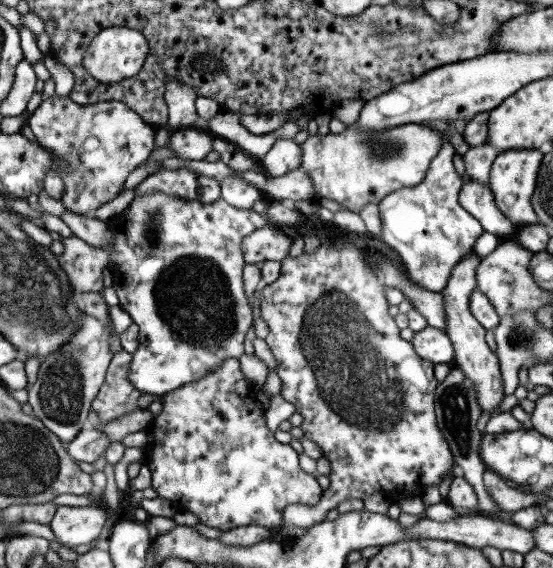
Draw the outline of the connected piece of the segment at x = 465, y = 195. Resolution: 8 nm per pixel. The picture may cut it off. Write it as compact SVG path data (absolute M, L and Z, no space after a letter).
M467 181L461 185L458 192L458 203L476 221L481 228L502 239L512 237L518 227L513 225L495 206L493 193L485 183Z

